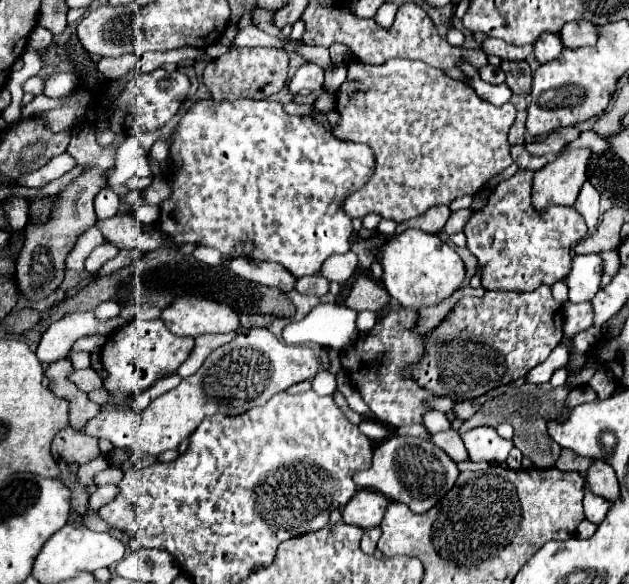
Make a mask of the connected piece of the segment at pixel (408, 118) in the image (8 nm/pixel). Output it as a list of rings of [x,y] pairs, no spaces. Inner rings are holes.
[[[392,58],[380,66],[350,60],[346,70],[348,76],[336,92],[336,112],[340,118],[338,124],[332,124],[332,134],[344,142],[364,142],[376,156],[372,178],[342,204],[342,210],[350,218],[362,218],[374,212],[402,224],[410,218],[422,216],[434,206],[450,204],[458,196],[476,194],[484,188],[488,178],[500,174],[512,164],[506,138],[516,116],[512,104],[496,108],[482,100],[468,84],[452,80],[440,70],[414,60]]]

